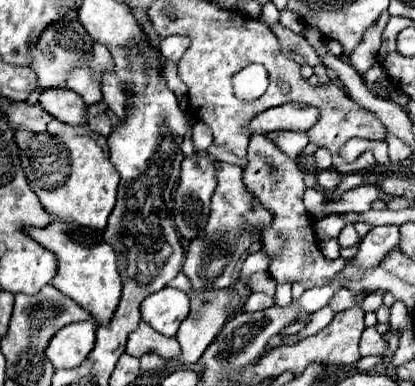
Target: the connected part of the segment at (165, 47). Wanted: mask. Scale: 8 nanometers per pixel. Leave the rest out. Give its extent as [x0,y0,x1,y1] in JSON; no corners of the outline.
[160,36,190,64]

